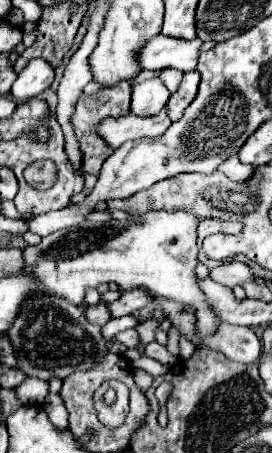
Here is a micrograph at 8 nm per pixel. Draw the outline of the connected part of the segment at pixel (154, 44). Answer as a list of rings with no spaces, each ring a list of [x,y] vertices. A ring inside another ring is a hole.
[[[156,34],[136,52],[136,58],[140,70],[176,68],[182,72],[190,72],[196,70],[196,62],[200,54],[198,48],[200,48],[198,38],[192,42],[180,42],[176,38]]]

